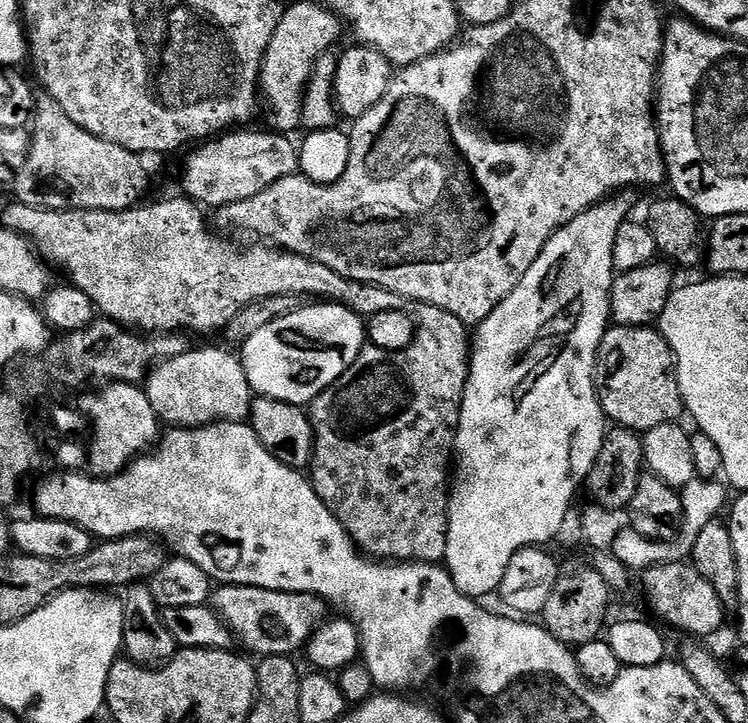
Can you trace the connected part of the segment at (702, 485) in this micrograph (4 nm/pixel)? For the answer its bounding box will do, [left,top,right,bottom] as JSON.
[610,477,730,572]

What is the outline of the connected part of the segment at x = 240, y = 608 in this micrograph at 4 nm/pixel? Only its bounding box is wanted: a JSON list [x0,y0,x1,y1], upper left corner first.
[210,584,326,657]

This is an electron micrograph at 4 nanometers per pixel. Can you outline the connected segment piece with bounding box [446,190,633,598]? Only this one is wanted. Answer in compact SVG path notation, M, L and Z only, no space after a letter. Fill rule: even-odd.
M628 190L613 194L607 200L601 200L593 208L587 208L578 218L574 218L566 226L562 226L546 242L542 254L526 270L522 282L511 294L478 325L474 332L474 339L470 344L470 359L468 362L468 381L464 391L464 401L460 407L460 425L456 431L456 446L454 449L454 479L450 484L448 498L448 555L446 567L454 578L454 586L462 594L473 598L484 598L499 589L502 578L506 574L506 566L510 566L510 558L521 552L523 548L548 546L552 539L563 533L563 523L569 511L574 508L572 499L576 491L581 491L587 481L590 470L598 458L598 450L602 450L602 442L606 435L606 417L600 399L596 393L596 351L604 333L610 327L610 313L612 310L612 281L614 269L612 266L612 247L618 230L629 219L632 212L633 193Z

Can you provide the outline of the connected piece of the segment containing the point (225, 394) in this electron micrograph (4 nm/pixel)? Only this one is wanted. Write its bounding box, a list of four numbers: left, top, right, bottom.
[146,348,254,428]

